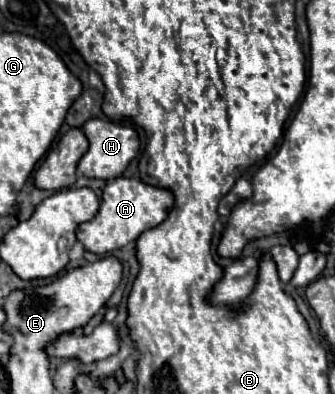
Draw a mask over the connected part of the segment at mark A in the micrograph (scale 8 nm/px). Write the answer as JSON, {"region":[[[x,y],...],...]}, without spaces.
{"region":[[[116,177],[106,183],[104,195],[102,195],[102,205],[100,205],[96,217],[82,223],[76,231],[76,237],[84,245],[86,251],[96,253],[96,255],[106,255],[106,253],[112,253],[112,251],[136,241],[140,237],[140,233],[144,233],[146,229],[160,225],[168,217],[172,207],[174,207],[172,191],[168,191],[164,187],[148,185],[148,183],[144,183],[140,179],[132,179],[132,177]]]}

